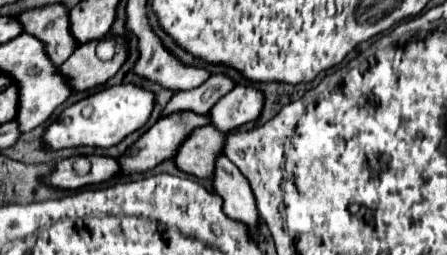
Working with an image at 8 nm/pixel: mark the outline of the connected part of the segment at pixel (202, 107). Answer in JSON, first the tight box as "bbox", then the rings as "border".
{"bbox":[162,74,236,114],"border":[[[212,74],[204,84],[200,84],[194,90],[176,92],[162,114],[172,114],[172,112],[180,112],[180,110],[194,110],[198,114],[208,114],[210,108],[220,98],[224,98],[234,86],[236,86],[236,82],[232,78],[228,78],[226,74]]]}

